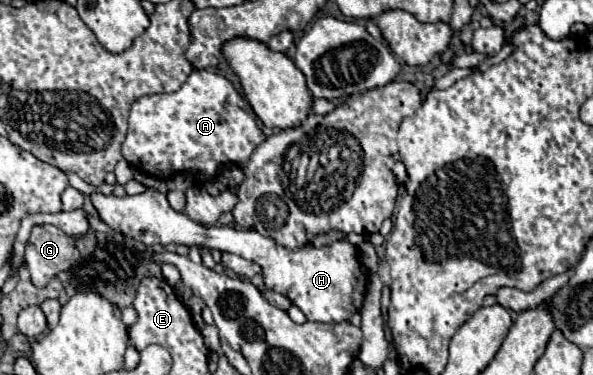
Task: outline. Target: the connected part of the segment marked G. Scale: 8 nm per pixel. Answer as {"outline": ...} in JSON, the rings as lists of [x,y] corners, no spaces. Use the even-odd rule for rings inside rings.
{"outline":[[[41,224],[31,230],[31,238],[25,248],[25,262],[35,286],[43,288],[49,280],[71,266],[75,252],[75,240],[53,224]]]}

